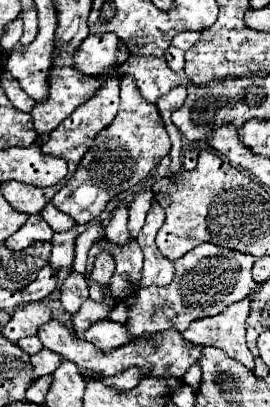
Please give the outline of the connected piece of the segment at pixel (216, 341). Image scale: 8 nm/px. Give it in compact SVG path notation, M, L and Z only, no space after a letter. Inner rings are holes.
M249 299L229 305L215 317L197 319L189 325L183 337L195 345L213 345L225 351L231 359L253 369L253 355L246 342L246 320L249 317Z

